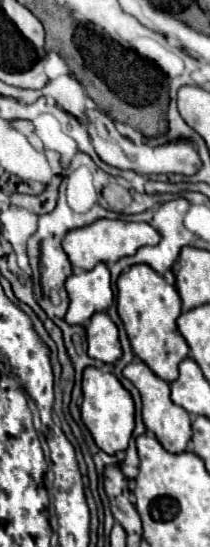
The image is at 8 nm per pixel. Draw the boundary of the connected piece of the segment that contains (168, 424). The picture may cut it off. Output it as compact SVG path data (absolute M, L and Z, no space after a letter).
M133 361L129 363L125 369L123 369L123 375L135 383L135 387L139 389L141 393L141 399L143 399L143 423L149 431L155 433L155 437L159 439L159 443L169 451L169 453L183 453L187 449L187 443L191 441L191 417L189 413L175 405L171 401L171 389L169 389L169 383L163 381L161 377L157 377L143 361Z

